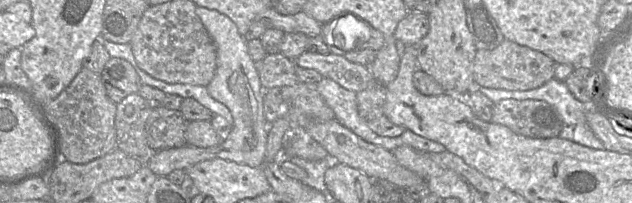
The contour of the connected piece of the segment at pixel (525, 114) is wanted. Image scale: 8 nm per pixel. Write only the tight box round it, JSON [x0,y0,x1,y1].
[491,99,562,138]

